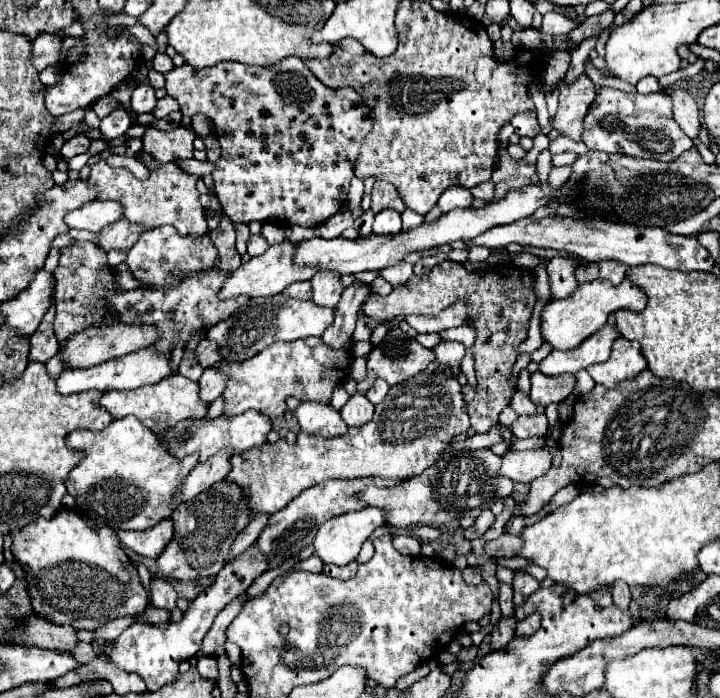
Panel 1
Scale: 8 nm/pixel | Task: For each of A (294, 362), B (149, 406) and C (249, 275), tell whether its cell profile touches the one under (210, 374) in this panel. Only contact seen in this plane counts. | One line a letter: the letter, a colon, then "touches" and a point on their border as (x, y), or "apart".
A: touches (225, 379)
B: touches (198, 395)
C: apart

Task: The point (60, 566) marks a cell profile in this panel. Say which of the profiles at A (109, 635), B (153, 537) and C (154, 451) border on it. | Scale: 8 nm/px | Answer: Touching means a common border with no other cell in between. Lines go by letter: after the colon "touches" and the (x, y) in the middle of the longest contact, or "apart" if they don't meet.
A: touches (114, 620)
B: touches (119, 541)
C: touches (107, 525)

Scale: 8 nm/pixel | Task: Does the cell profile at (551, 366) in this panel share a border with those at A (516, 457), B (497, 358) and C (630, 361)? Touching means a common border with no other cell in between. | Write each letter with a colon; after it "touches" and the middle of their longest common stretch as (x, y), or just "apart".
A: apart
B: apart
C: touches (607, 359)

